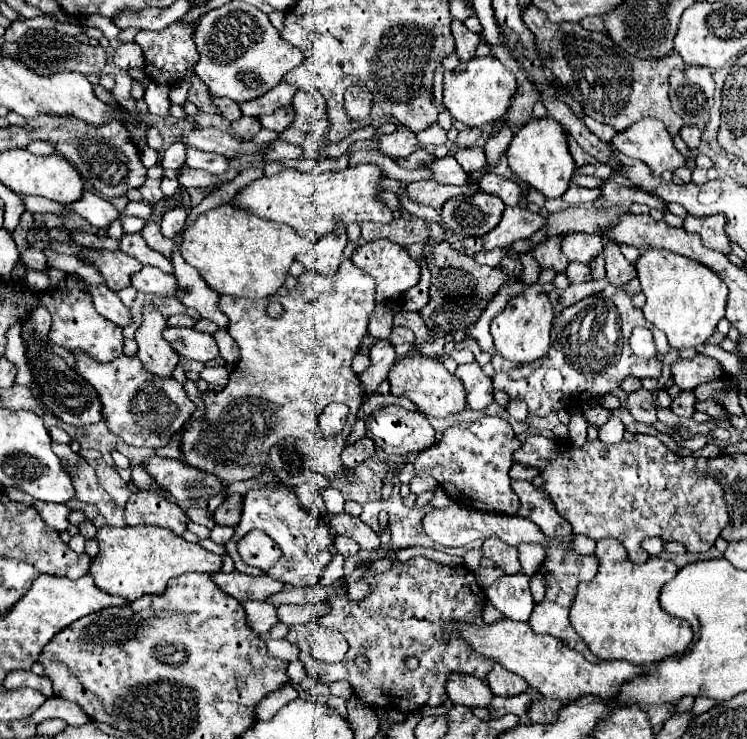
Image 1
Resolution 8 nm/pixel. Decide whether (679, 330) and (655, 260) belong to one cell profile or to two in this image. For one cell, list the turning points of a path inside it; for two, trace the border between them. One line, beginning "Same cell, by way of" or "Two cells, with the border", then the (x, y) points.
Same cell, by way of (674, 293)

